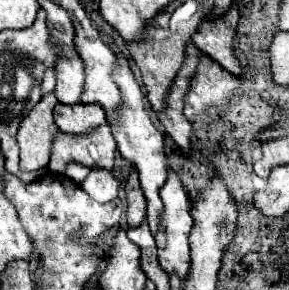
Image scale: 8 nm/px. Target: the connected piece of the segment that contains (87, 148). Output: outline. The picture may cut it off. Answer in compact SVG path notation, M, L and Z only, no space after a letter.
M105 123L87 137L67 137L65 133L55 135L49 171L65 173L69 163L79 163L89 169L113 171L117 143L111 135L111 127Z

